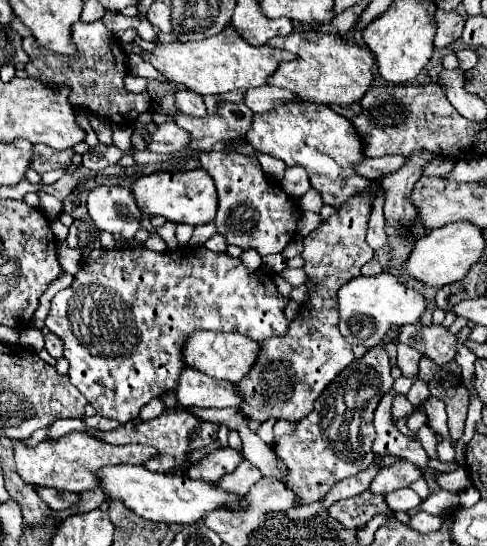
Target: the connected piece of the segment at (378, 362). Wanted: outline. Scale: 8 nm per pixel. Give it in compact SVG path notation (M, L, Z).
M400 325L392 327L384 341L374 345L356 363L350 363L324 389L324 395L316 399L316 407L312 409L312 413L296 423L296 431L292 435L282 435L276 439L274 451L288 471L284 485L296 493L298 506L322 501L332 485L340 483L342 479L354 477L370 463L374 463L374 409L394 383L390 375L390 357L384 347L388 343L398 343L398 333Z

